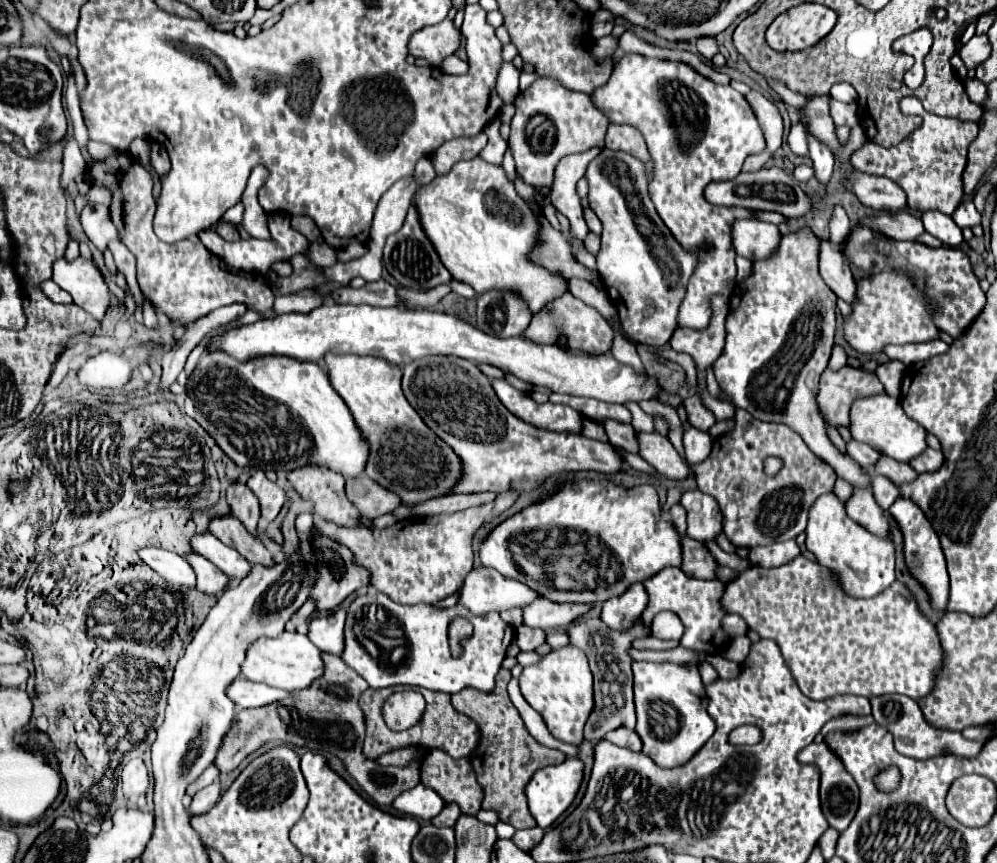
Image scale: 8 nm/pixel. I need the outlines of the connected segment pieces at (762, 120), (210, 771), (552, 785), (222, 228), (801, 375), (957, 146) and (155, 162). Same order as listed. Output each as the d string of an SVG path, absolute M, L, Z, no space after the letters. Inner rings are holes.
M751 90L745 96L745 100L749 102L751 110L757 114L755 118L759 120L759 126L763 130L765 144L767 144L765 150L777 150L783 142L783 120L777 106L757 90Z
M209 766L193 784L187 786L187 794L195 796L199 790L203 790L205 786L209 786L209 784L213 784L217 780L219 780L219 770L215 770L215 766Z
M567 758L561 764L555 766L547 766L535 772L535 776L529 780L527 788L525 788L525 796L529 802L529 810L537 822L537 826L541 828L549 828L553 824L555 818L559 818L569 804L573 802L579 786L583 780L583 762L579 758Z
M219 220L219 222L215 224L215 230L217 230L217 234L219 234L221 238L225 238L225 240L229 240L229 242L239 240L237 226L235 226L235 224L231 224L231 222L223 222L223 220Z
M801 228L797 232L785 234L775 248L775 254L767 260L759 260L753 266L753 272L741 286L735 286L731 294L731 310L727 314L727 344L723 354L713 364L715 378L721 390L731 394L731 402L743 410L747 410L753 418L763 422L781 422L787 424L793 432L797 432L803 442L809 446L813 454L823 458L843 480L853 486L871 486L871 478L861 472L851 458L841 456L837 448L829 442L823 426L823 418L817 406L819 378L827 368L831 350L833 350L833 334L835 334L835 302L837 296L831 294L829 286L819 278L817 270L817 236L809 228Z
M923 112L923 124L901 144L893 148L881 148L875 142L867 140L865 146L857 154L853 154L851 166L865 174L885 176L897 182L903 188L907 196L907 208L911 210L939 210L943 214L953 214L963 200L961 174L967 164L967 148L979 134L979 124L973 124L975 126L967 126L965 121Z
M149 140L149 148L151 148L151 152L149 152L151 166L153 166L153 170L157 172L157 176L159 176L159 180L161 180L161 178L165 178L165 174L171 170L171 162L169 162L167 150L165 150L163 144L153 142L153 140Z

